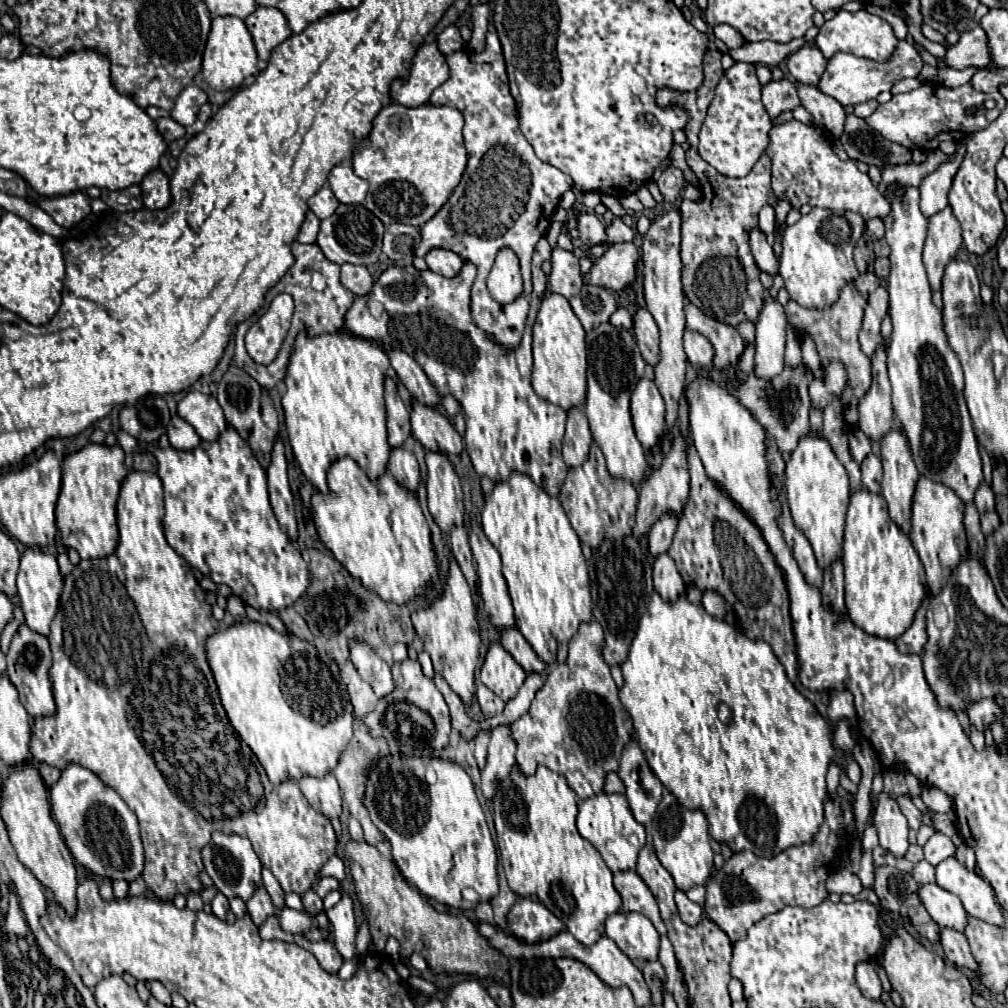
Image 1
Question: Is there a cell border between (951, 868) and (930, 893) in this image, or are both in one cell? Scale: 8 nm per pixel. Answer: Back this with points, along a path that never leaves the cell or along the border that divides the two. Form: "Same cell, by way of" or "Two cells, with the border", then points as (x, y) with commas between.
Two cells, with the border (936, 883), (943, 890), (958, 896), (970, 917)

